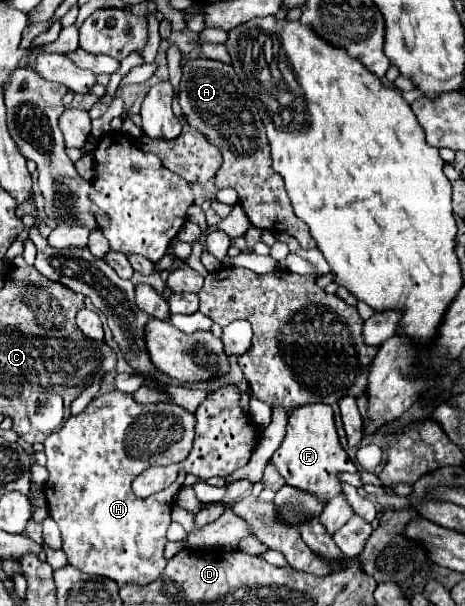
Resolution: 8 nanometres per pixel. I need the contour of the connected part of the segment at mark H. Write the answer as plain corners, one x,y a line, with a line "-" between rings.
119,390
99,394
81,414
69,416
59,430
51,432
51,436
43,442
43,452
47,456
45,466
49,470
49,480
43,490
49,502
49,516
61,530
63,552
67,554
71,566
83,570
85,574
115,580
119,588
127,584
145,586
161,576
167,564
163,548
167,544
165,532
171,524
171,504
183,486
185,472
181,470
169,488
149,498
137,498
131,490
131,482
151,466
183,462
191,450
193,436
195,416
185,408
177,404
137,404
131,394
123,394

